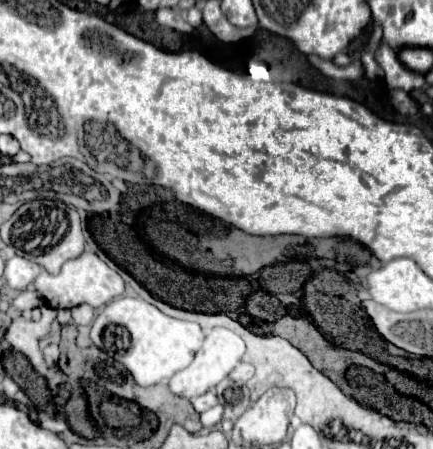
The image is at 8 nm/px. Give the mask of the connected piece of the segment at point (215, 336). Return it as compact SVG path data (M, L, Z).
M215 327L207 337L205 337L205 343L201 347L201 351L195 355L193 363L175 373L169 381L169 389L179 395L179 397L185 397L185 399L190 399L195 411L201 413L211 409L215 405L220 405L221 400L223 401L223 394L218 394L219 392L207 392L211 387L215 387L219 381L223 381L233 369L235 365L241 361L245 353L245 343L239 335L235 335L233 331L229 329L223 329L223 327Z

